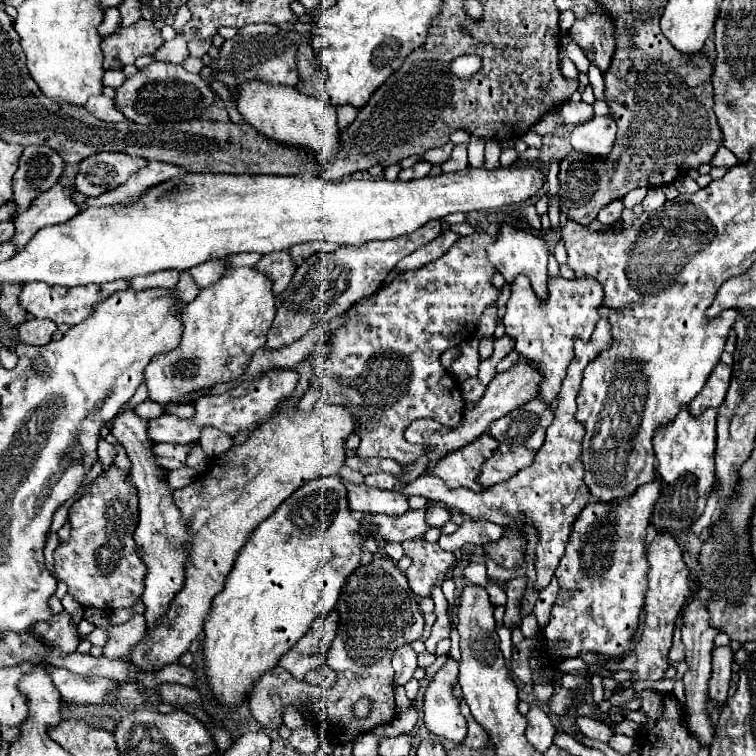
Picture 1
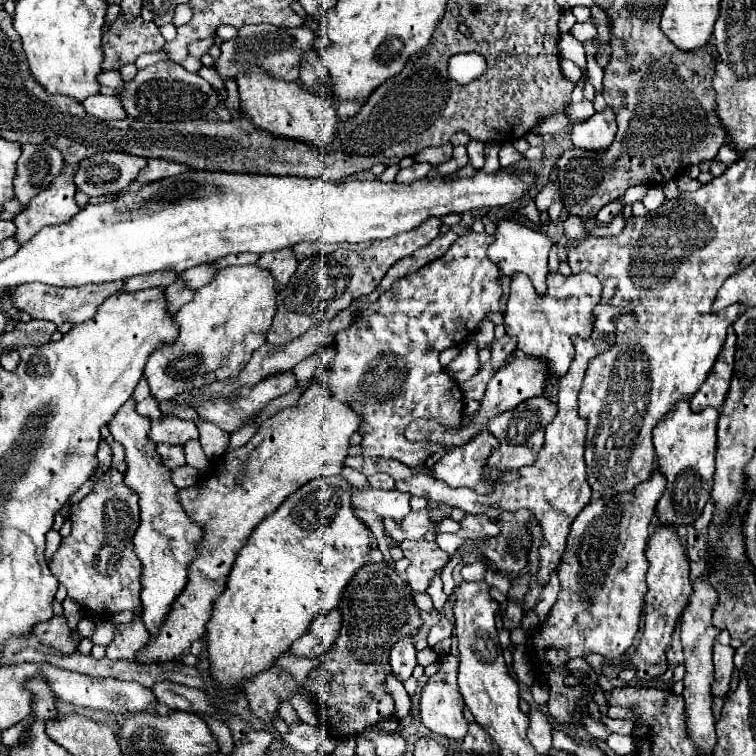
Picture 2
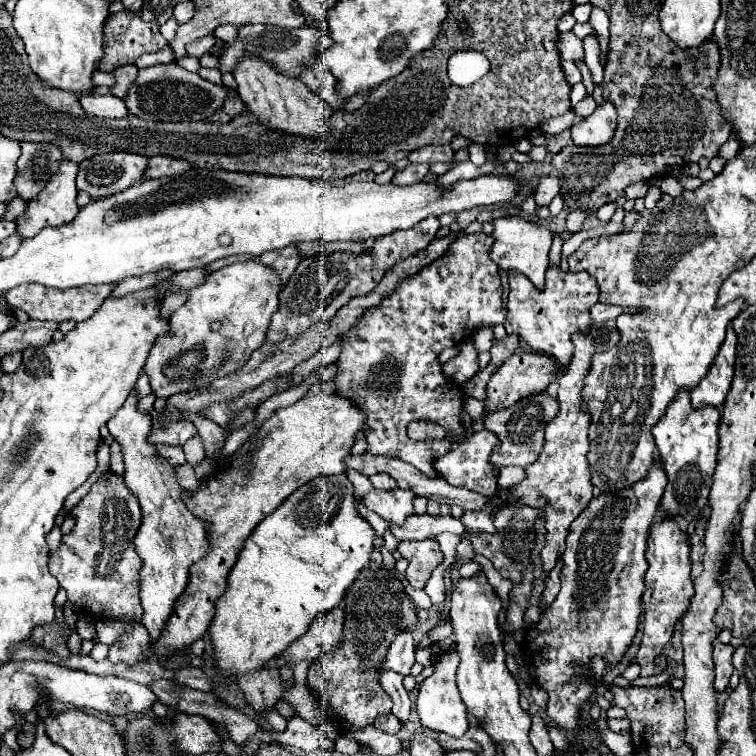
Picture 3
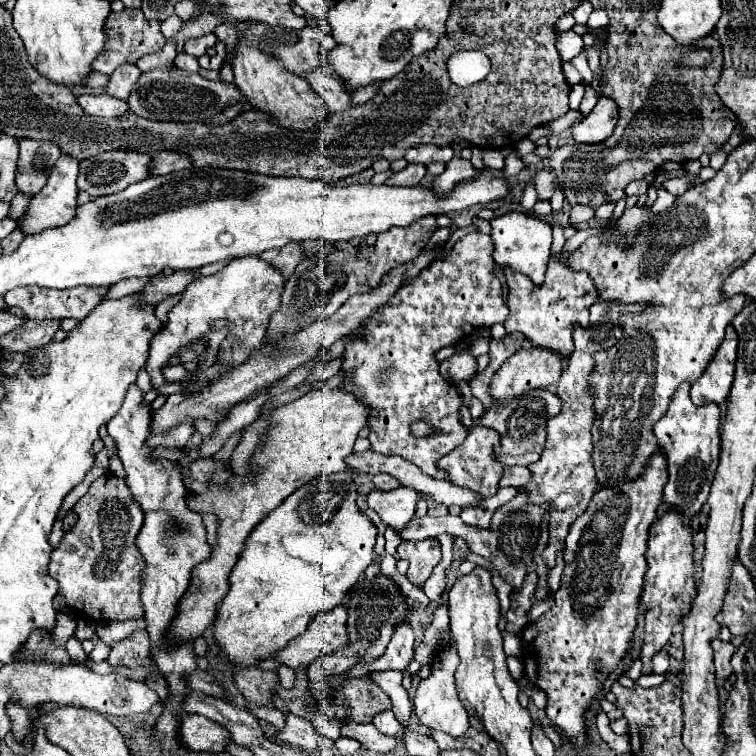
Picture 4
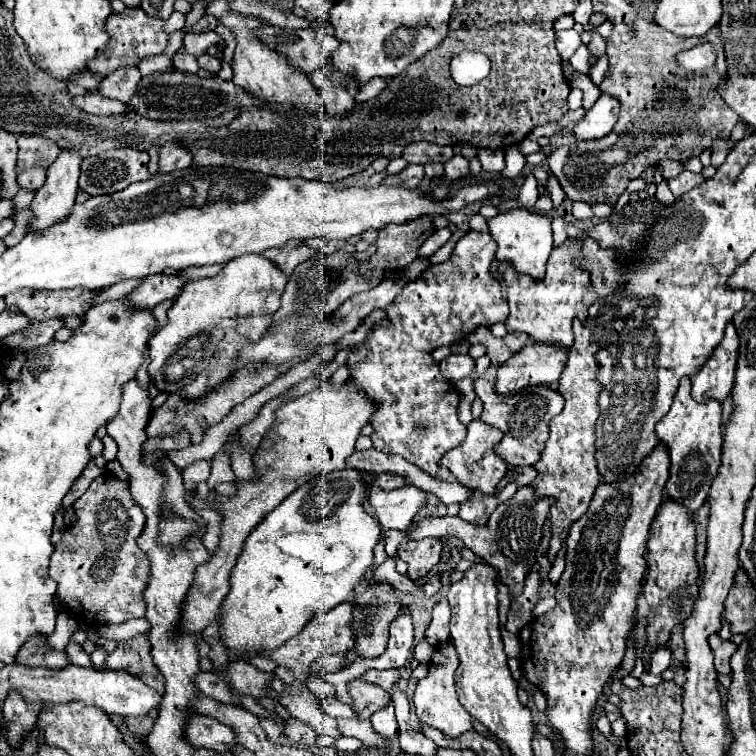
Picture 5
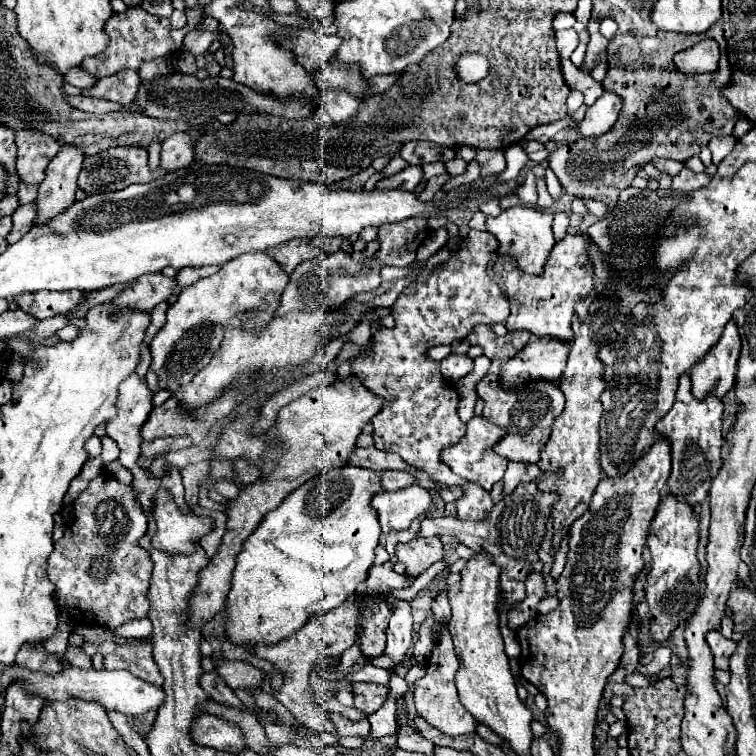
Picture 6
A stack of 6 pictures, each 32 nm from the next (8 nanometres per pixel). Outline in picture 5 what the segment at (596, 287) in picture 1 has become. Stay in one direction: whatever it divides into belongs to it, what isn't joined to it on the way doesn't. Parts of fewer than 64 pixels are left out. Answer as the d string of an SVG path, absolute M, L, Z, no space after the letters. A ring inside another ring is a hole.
M566 238L566 242L554 248L546 264L546 276L542 280L532 280L530 276L516 272L516 268L512 268L512 264L504 260L498 262L498 274L506 284L510 304L510 316L504 322L508 332L526 332L538 342L560 344L564 348L572 346L572 318L580 316L578 306L582 304L588 308L596 300L590 272L574 264L580 248L582 240L576 238Z

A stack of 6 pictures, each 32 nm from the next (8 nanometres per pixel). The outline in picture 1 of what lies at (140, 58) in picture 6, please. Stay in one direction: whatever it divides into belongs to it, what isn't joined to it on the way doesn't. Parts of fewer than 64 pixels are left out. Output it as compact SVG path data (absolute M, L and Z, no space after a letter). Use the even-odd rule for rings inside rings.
M138 20L136 24L122 26L118 24L110 36L104 36L102 52L104 52L104 70L124 68L126 64L134 64L138 56L154 54L164 44L160 30L146 20Z

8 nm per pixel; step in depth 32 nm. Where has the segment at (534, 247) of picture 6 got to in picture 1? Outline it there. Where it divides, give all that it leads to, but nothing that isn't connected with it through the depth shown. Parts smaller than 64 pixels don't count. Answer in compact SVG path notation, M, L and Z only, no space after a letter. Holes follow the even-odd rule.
M502 224L500 230L498 230L498 236L496 236L496 242L490 244L490 248L488 248L490 262L506 278L506 282L512 282L518 274L528 276L530 282L532 282L532 288L534 288L534 292L540 300L544 300L548 296L548 290L546 290L548 254L550 254L548 252L548 242L540 232L522 230L522 228L516 228L514 224Z

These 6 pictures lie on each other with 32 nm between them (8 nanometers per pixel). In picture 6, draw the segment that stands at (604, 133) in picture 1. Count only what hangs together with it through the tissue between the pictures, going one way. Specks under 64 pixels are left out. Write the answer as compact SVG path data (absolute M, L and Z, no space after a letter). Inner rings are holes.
M604 92L592 106L588 106L584 120L578 124L578 134L590 138L608 132L618 120L620 108L622 108L622 96Z

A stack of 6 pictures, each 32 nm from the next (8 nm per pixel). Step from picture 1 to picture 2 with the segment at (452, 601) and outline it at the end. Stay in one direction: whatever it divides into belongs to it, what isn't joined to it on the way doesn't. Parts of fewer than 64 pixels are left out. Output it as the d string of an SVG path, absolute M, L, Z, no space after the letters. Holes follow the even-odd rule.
M458 551L455 552L451 561L445 566L441 573L443 591L450 598L454 593L455 582L452 576L454 567L461 561L462 557Z

